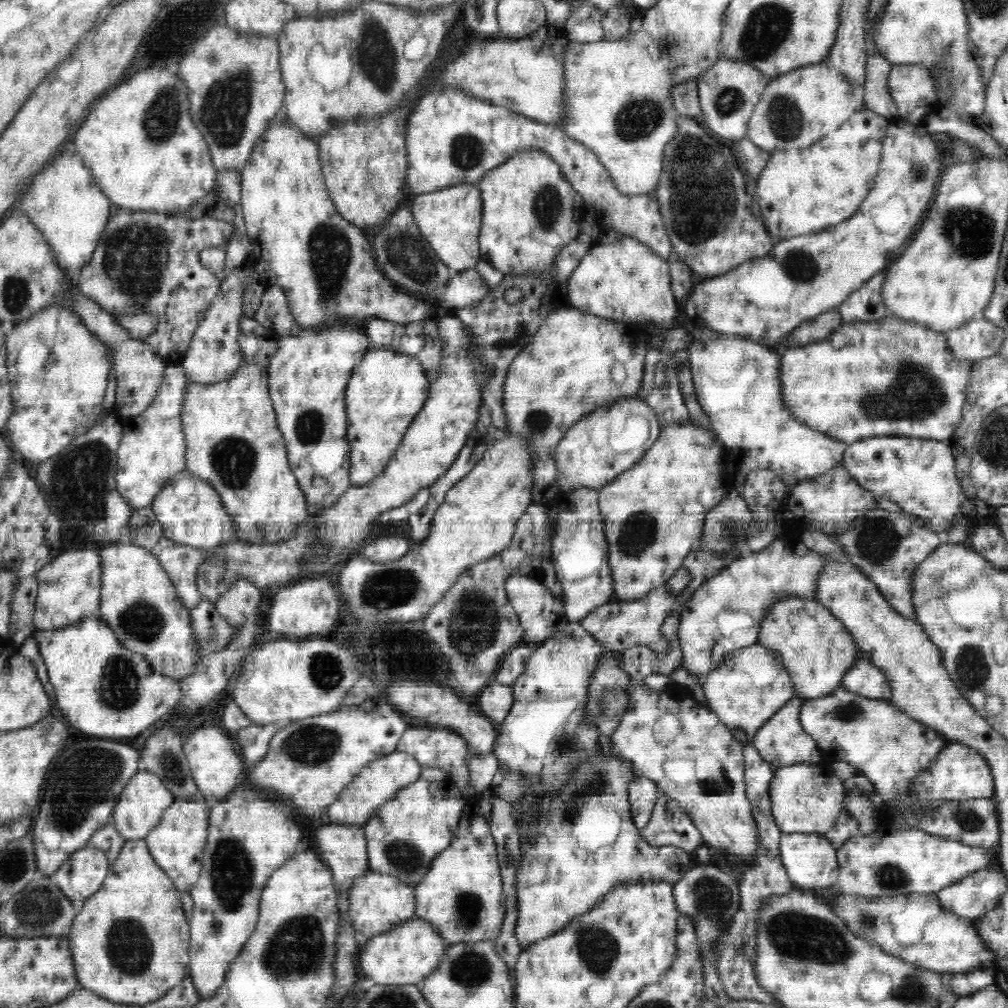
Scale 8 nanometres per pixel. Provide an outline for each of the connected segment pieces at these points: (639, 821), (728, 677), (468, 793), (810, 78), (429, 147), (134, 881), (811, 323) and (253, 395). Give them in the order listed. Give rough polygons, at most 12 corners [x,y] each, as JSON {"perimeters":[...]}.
{"perimeters":[[[636,777],[629,784],[634,824],[650,820],[658,796],[657,784]],[[758,642],[703,676],[706,706],[734,738],[796,695],[778,651]],[[431,724],[408,727],[397,750],[442,768],[461,796],[470,783],[469,747],[456,732]],[[822,60],[771,79],[747,137],[804,150],[863,106]],[[458,87],[414,104],[416,196],[546,152],[600,227],[673,258],[660,203],[620,193],[598,156]],[[144,839],[67,938],[79,987],[154,1002],[189,977],[190,927]],[[834,307],[795,328],[785,342],[769,348],[790,347],[826,338],[842,324]],[[268,369],[189,382],[186,471],[248,544],[310,517]]]}

